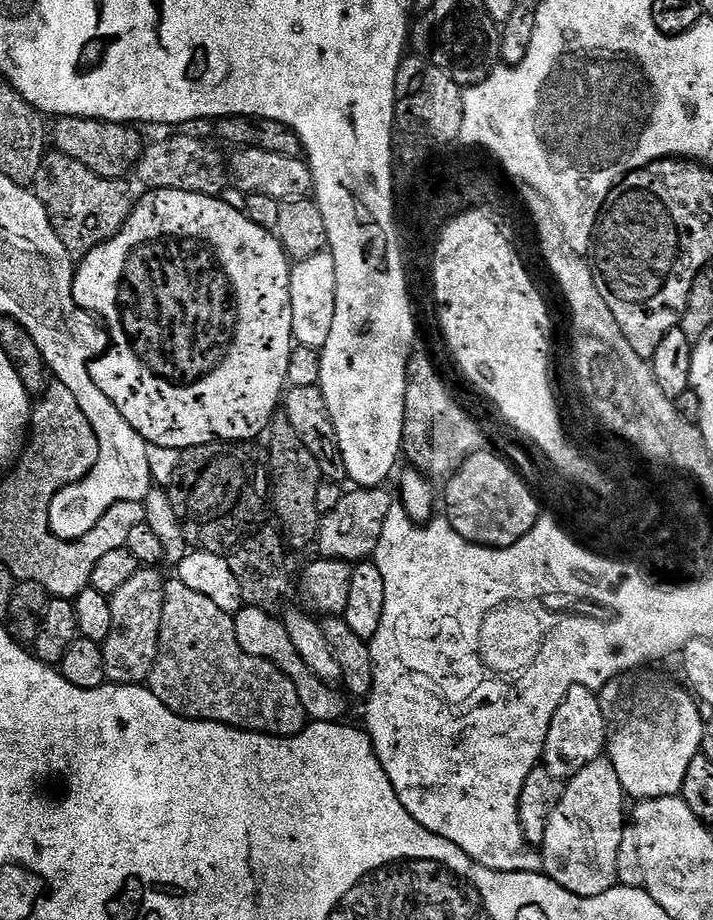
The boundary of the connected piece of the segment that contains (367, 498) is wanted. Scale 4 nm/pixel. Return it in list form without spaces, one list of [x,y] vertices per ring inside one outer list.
[[[381,486],[378,488],[361,488],[357,487],[356,492],[351,492],[351,490],[345,491],[344,497],[342,498],[342,502],[338,502],[338,506],[334,506],[334,510],[330,510],[329,512],[323,513],[322,519],[320,521],[320,532],[316,537],[315,547],[320,547],[319,555],[326,560],[347,560],[349,562],[364,562],[369,559],[375,553],[376,547],[378,546],[378,538],[382,538],[382,526],[386,526],[386,514],[390,514],[390,506],[391,506],[391,496],[392,492],[387,489],[387,487]]]

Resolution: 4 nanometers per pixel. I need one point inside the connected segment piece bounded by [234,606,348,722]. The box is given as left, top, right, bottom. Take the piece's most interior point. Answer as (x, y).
(263, 635)

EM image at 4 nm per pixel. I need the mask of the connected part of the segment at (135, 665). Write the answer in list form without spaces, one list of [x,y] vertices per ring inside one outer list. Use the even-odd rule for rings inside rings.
[[[141,567],[134,574],[134,578],[130,578],[130,582],[126,582],[121,589],[110,598],[110,615],[113,618],[113,624],[110,625],[110,638],[106,638],[103,642],[104,661],[106,662],[106,674],[108,680],[114,684],[144,684],[147,681],[148,675],[154,670],[154,662],[158,658],[158,646],[160,645],[160,631],[162,630],[162,606],[164,605],[164,585],[165,577],[160,577],[161,573],[155,568]]]

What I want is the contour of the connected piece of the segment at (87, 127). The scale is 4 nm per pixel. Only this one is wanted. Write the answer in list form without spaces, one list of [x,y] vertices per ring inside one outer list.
[[[65,116],[63,118],[57,119],[55,124],[55,151],[66,154],[78,162],[82,162],[82,166],[86,166],[86,170],[94,170],[94,174],[98,174],[102,178],[118,180],[127,177],[129,173],[135,169],[137,162],[140,161],[140,155],[143,154],[146,147],[146,140],[143,140],[143,138],[140,137],[138,133],[136,133],[139,131],[137,131],[135,127],[129,126],[127,124],[111,124],[109,120],[95,120],[94,118],[82,118],[81,116]]]

